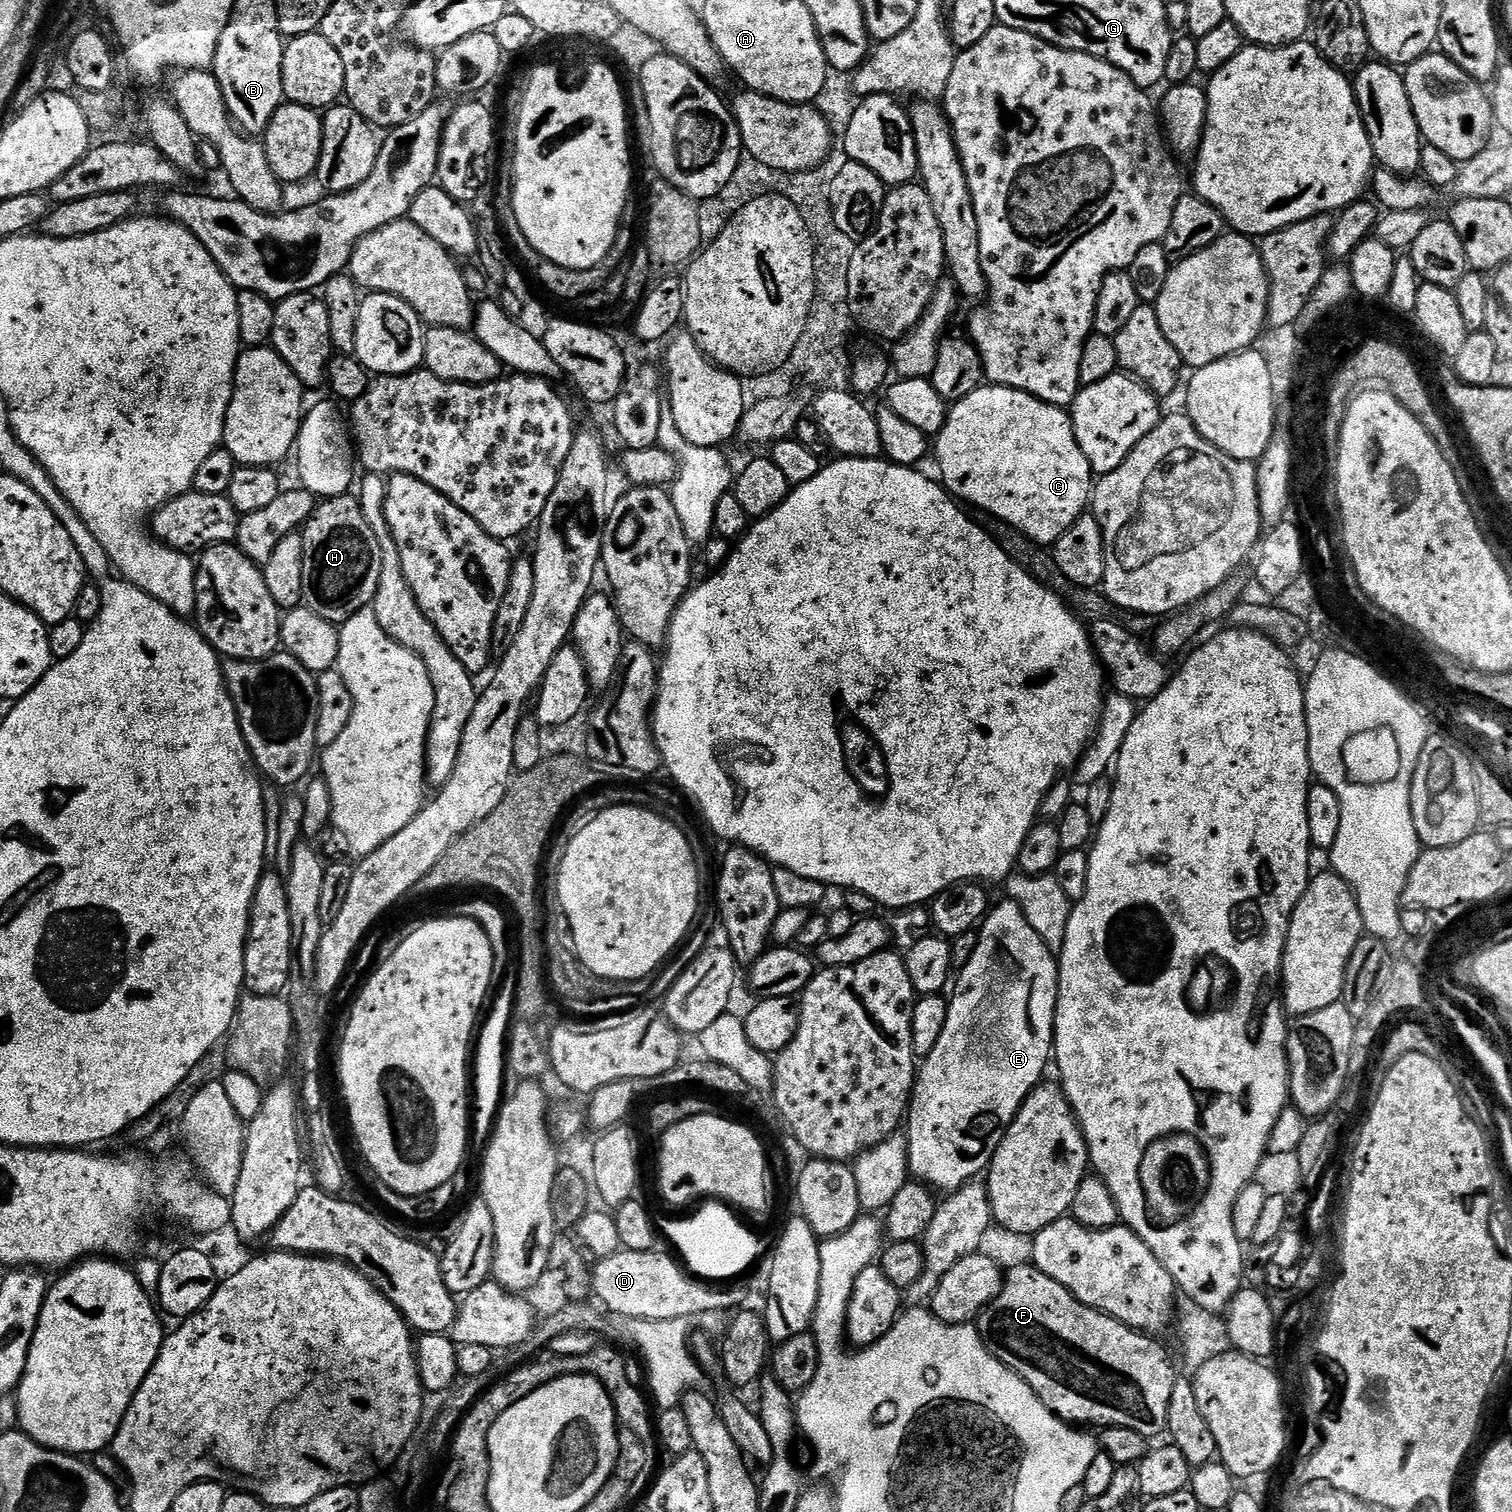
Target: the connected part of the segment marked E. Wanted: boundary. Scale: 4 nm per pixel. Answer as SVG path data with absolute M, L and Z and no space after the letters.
M1004 898L1001 904L993 903L988 915L980 921L974 939L976 945L970 958L959 969L951 989L952 996L948 1000L948 1017L942 1030L942 1038L938 1038L938 1046L923 1057L916 1073L916 1082L912 1085L912 1099L906 1113L906 1139L908 1141L908 1171L919 1183L927 1184L933 1190L941 1193L956 1192L963 1184L975 1181L976 1176L985 1171L992 1163L996 1148L1002 1142L1004 1129L1009 1128L1022 1106L1022 1102L1045 1079L1044 1071L1050 1068L1054 1056L1054 1033L1056 1031L1056 999L1058 998L1058 982L1060 981L1060 965L1054 952L1046 942L1035 933L1033 926L1027 921L1022 909L1015 901Z

